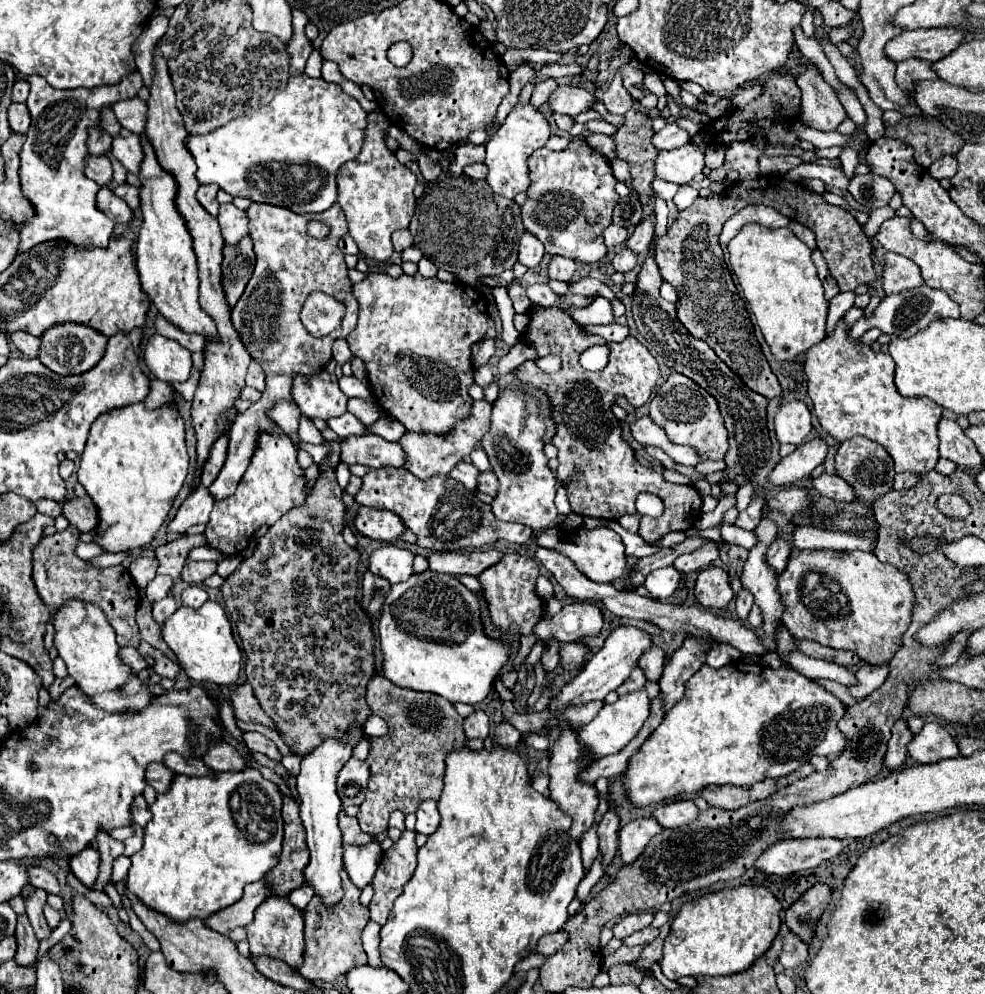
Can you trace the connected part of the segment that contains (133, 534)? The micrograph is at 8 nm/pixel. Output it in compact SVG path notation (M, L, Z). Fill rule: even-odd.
M139 402L99 416L77 470L79 484L97 506L99 524L93 542L111 554L147 548L165 522L187 468L185 426L175 406L145 410Z

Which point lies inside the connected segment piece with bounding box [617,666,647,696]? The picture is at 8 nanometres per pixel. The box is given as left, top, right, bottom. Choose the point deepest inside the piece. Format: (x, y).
(636, 681)

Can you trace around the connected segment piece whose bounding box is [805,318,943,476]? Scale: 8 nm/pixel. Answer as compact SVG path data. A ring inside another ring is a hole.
M841 318L835 326L835 330L819 342L819 346L813 346L809 354L805 356L805 374L809 378L809 398L813 400L815 414L821 422L821 426L839 442L849 440L853 436L865 436L873 442L879 442L893 458L897 472L915 472L919 476L931 472L939 460L937 448L937 422L941 420L943 408L927 398L903 398L899 396L895 384L893 384L893 360L887 352L873 352L869 346L861 344L859 340L851 340L849 326Z

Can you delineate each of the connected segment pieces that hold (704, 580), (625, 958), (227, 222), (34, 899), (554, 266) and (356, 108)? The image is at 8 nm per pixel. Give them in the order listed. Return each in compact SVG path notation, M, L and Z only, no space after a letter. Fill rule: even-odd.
M709 566L705 572L701 570L693 590L695 600L705 608L725 608L733 600L733 592L729 592L727 572L717 566Z
M621 946L619 950L615 950L613 954L603 954L603 972L609 972L613 966L619 966L619 964L633 964L639 960L639 954L641 954L641 946Z
M221 204L219 208L219 226L227 244L237 244L243 236L249 234L247 212L239 210L235 204Z
M35 888L33 894L29 894L25 898L25 914L27 914L27 918L31 922L31 928L35 930L35 936L39 940L49 938L49 934L51 934L49 932L49 926L47 926L47 922L43 918L45 904L47 904L47 892L45 890L39 890L39 888Z
M553 256L549 262L549 278L551 280L561 280L561 282L571 282L575 274L575 262L567 260L563 256Z
M301 74L291 76L287 86L281 92L277 92L267 106L259 108L251 116L239 116L235 120L229 120L223 128L217 128L209 134L187 136L185 144L197 164L195 178L199 184L217 184L233 198L241 196L253 202L285 206L297 214L305 214L323 212L335 204L335 174L341 164L353 160L361 152L365 130L367 114L355 98L345 94L337 84L329 84L323 78L309 78ZM283 174L293 174L299 184L299 190L283 190Z

